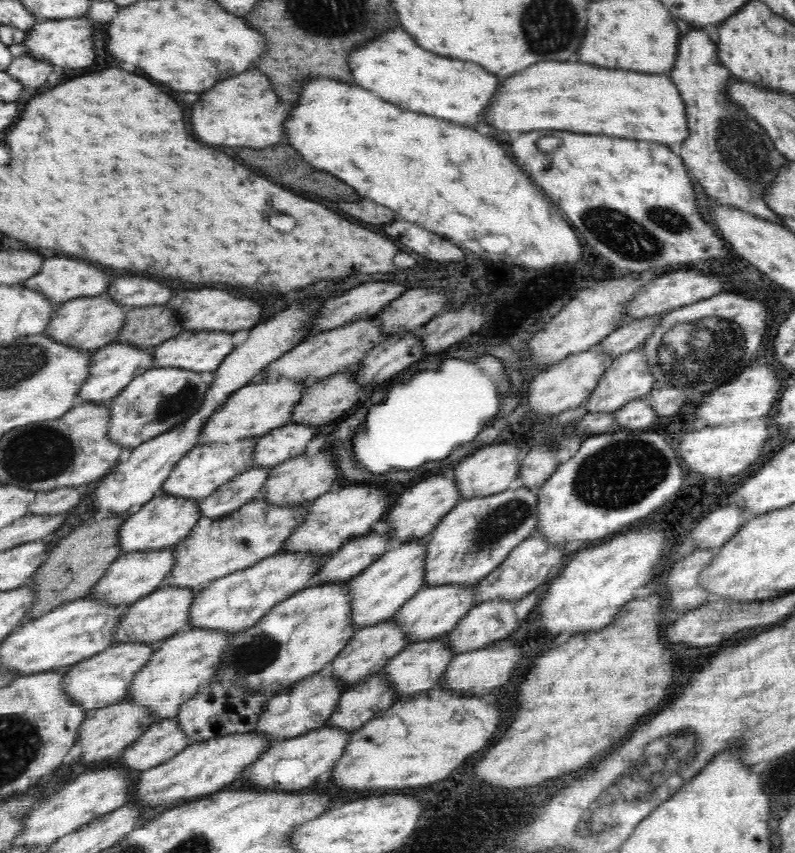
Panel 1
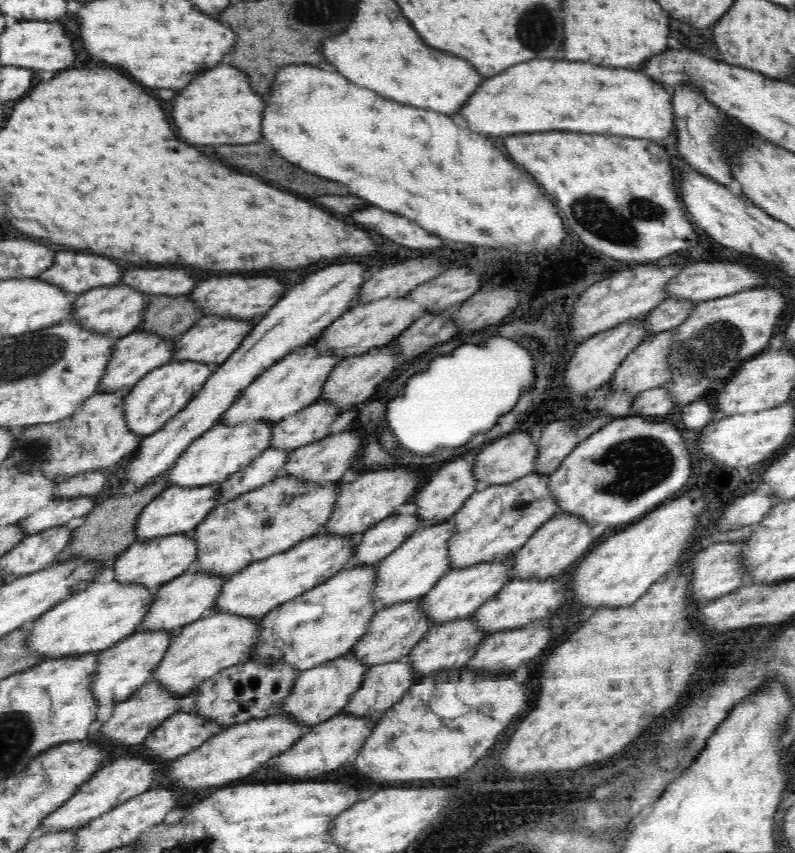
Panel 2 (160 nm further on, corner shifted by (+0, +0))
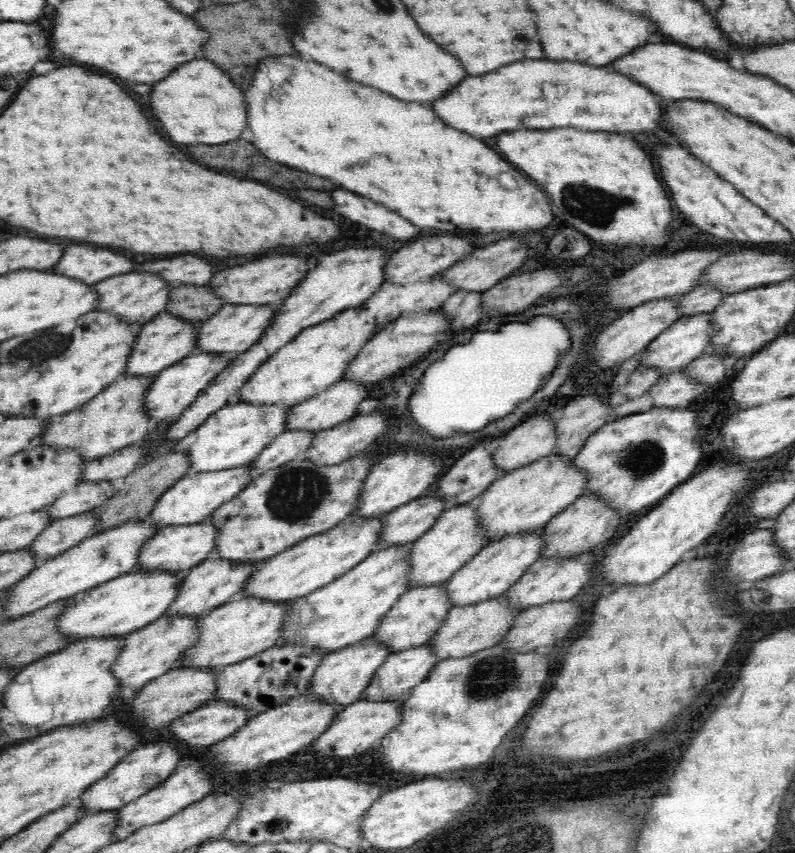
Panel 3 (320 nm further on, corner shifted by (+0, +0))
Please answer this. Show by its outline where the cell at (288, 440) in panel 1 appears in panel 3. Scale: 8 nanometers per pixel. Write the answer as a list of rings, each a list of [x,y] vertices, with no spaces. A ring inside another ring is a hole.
[[[340,380],[329,386],[324,393],[316,397],[309,398],[308,401],[301,405],[293,406],[286,411],[286,418],[284,418],[284,430],[286,431],[306,431],[307,434],[316,435],[323,430],[331,429],[345,420],[351,419],[355,416],[355,410],[367,396],[367,390],[350,381]]]

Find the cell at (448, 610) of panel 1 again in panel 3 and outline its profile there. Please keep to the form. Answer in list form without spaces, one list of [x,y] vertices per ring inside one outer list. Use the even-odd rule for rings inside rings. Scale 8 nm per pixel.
[[[530,533],[521,537],[510,535],[501,541],[494,541],[481,547],[478,554],[470,558],[462,568],[458,568],[452,578],[444,584],[448,608],[474,606],[502,597],[508,592],[508,588],[516,584],[520,576],[539,558],[540,548],[542,548],[540,533]]]

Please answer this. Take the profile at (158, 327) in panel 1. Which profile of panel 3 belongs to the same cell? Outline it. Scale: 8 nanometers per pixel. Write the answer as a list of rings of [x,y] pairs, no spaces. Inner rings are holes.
[[[180,285],[168,290],[164,311],[182,321],[199,325],[221,305],[222,301],[206,285]]]

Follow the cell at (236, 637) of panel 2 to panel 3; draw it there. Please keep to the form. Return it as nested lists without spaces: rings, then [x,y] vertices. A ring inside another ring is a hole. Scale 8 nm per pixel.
[[[241,599],[211,610],[196,622],[195,644],[179,655],[181,658],[168,670],[192,670],[193,672],[211,672],[218,674],[230,664],[254,658],[256,654],[269,650],[279,640],[284,612],[288,603],[264,603],[254,599]]]

